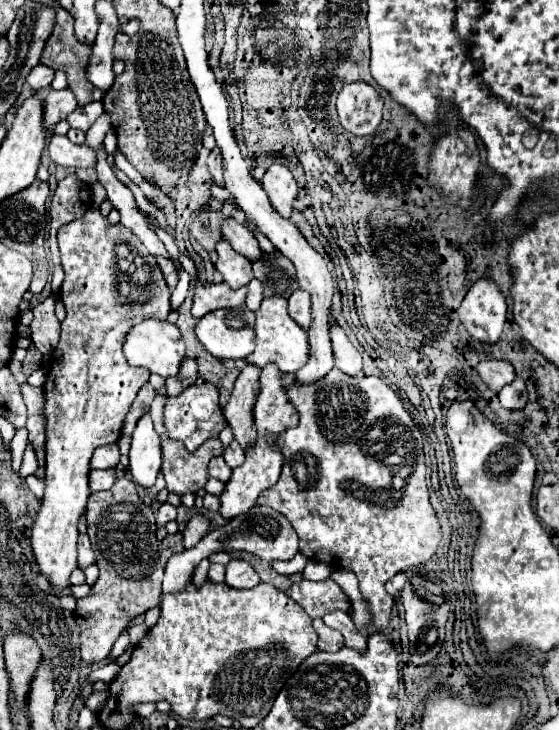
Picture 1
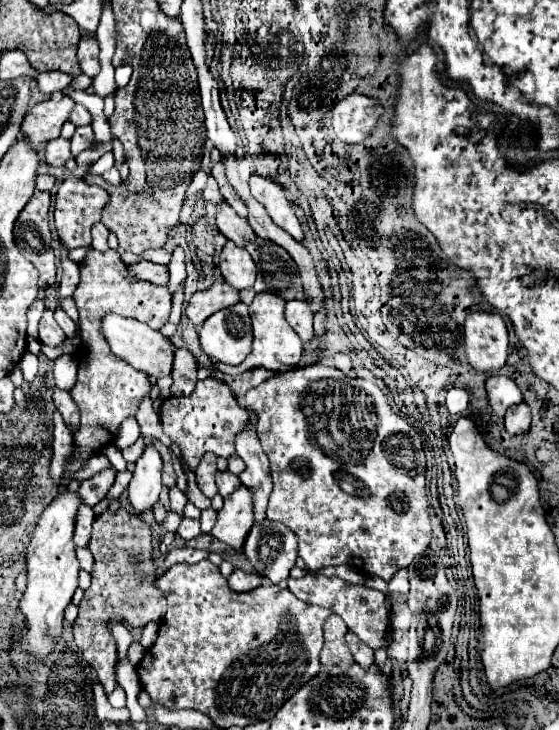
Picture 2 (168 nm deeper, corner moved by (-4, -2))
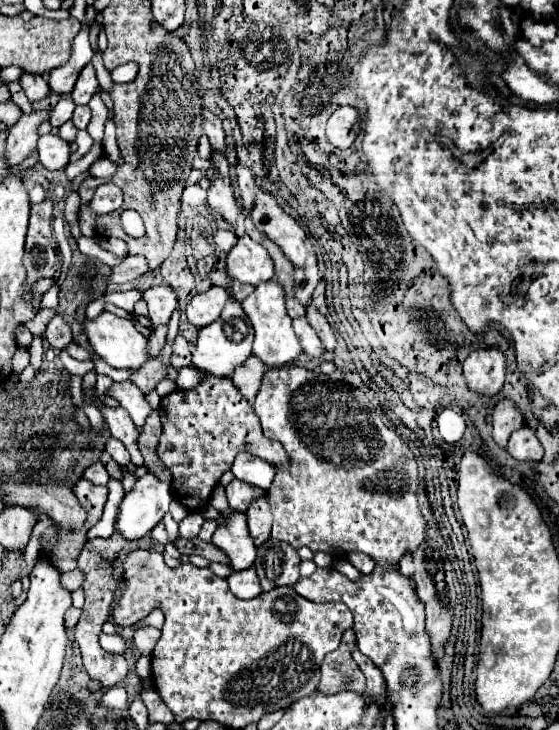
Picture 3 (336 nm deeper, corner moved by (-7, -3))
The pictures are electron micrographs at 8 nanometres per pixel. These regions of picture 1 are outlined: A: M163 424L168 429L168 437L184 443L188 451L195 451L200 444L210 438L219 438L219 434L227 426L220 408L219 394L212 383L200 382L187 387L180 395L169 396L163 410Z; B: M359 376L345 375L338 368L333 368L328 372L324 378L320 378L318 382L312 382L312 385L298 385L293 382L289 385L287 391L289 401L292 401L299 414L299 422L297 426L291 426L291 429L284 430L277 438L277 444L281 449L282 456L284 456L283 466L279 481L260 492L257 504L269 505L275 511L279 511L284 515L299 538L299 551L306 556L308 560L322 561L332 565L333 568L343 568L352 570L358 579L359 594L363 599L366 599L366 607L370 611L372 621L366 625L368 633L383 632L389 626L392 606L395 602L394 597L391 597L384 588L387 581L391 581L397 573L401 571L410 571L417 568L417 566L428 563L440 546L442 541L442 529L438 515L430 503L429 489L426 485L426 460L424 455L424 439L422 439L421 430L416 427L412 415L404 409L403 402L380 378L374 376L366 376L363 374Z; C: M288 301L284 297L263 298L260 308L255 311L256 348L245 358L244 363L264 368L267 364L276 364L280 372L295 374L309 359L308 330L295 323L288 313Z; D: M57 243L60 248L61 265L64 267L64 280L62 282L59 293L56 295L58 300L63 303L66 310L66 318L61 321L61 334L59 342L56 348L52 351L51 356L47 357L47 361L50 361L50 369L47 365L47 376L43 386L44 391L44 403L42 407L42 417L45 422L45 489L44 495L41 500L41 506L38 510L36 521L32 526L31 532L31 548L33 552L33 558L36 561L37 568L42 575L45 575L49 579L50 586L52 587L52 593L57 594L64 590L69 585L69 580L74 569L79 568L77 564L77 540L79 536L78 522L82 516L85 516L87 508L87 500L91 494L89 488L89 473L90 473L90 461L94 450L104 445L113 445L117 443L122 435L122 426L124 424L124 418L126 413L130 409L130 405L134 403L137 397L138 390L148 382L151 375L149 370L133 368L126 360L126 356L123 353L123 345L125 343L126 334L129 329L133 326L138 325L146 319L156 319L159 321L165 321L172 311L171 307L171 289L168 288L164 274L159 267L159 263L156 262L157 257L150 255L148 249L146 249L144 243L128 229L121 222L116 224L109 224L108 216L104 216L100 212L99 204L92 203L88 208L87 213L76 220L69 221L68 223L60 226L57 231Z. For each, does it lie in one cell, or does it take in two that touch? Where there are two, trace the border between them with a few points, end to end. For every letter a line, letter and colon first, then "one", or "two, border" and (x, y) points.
A: one
B: one
C: one
D: one

